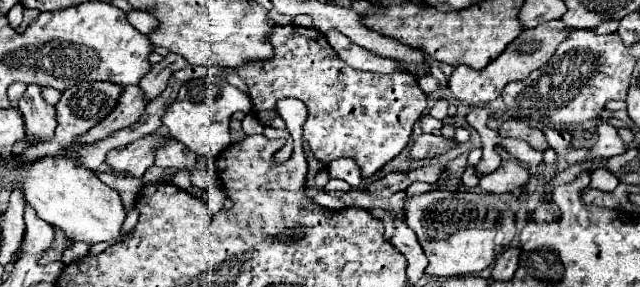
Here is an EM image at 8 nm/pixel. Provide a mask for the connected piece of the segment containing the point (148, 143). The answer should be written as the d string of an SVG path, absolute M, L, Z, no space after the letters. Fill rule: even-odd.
M150 134L142 140L130 142L122 148L114 148L106 154L106 162L118 174L142 178L146 168L154 164L154 148L160 144L160 136Z

